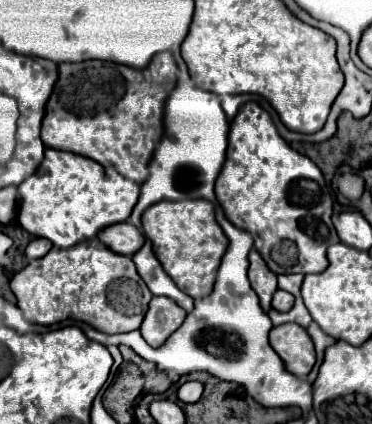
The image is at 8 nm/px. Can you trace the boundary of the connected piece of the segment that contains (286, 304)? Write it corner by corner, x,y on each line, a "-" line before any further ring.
276,291
274,293
274,299
272,299
272,307
276,311
290,311
294,305
294,297
288,293
288,291

